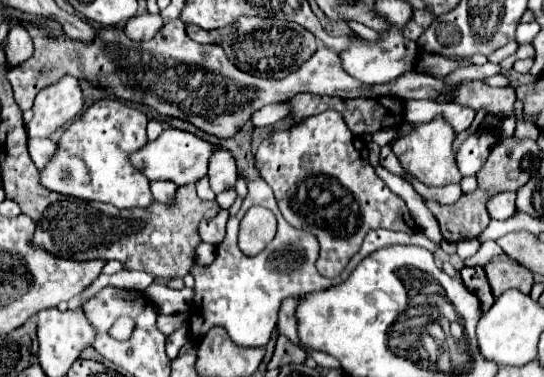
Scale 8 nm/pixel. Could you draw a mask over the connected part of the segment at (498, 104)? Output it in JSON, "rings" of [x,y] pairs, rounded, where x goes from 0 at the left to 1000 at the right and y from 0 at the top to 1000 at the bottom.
{"rings":[[[869,212],[869,218],[851,218],[844,233],[836,233],[836,265],[873,292],[892,286],[899,302],[928,297],[932,308],[943,308],[943,276],[950,260],[939,228],[903,233],[884,212]]]}

